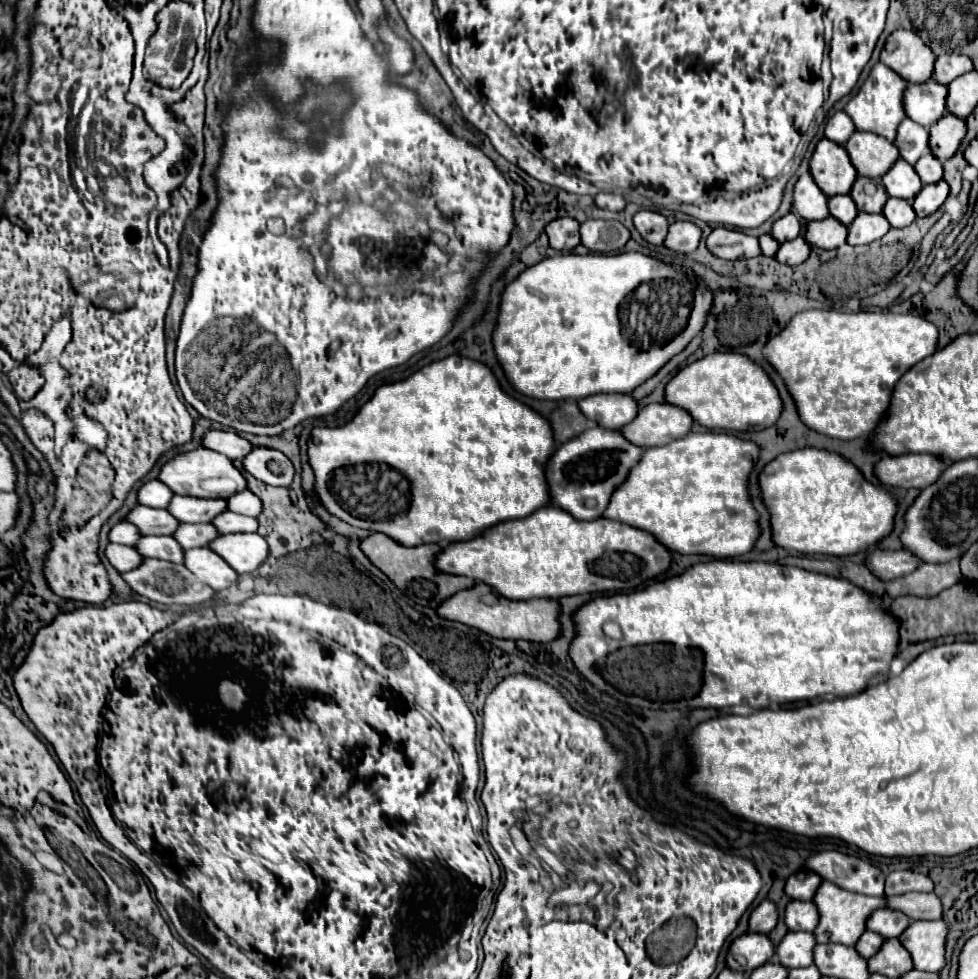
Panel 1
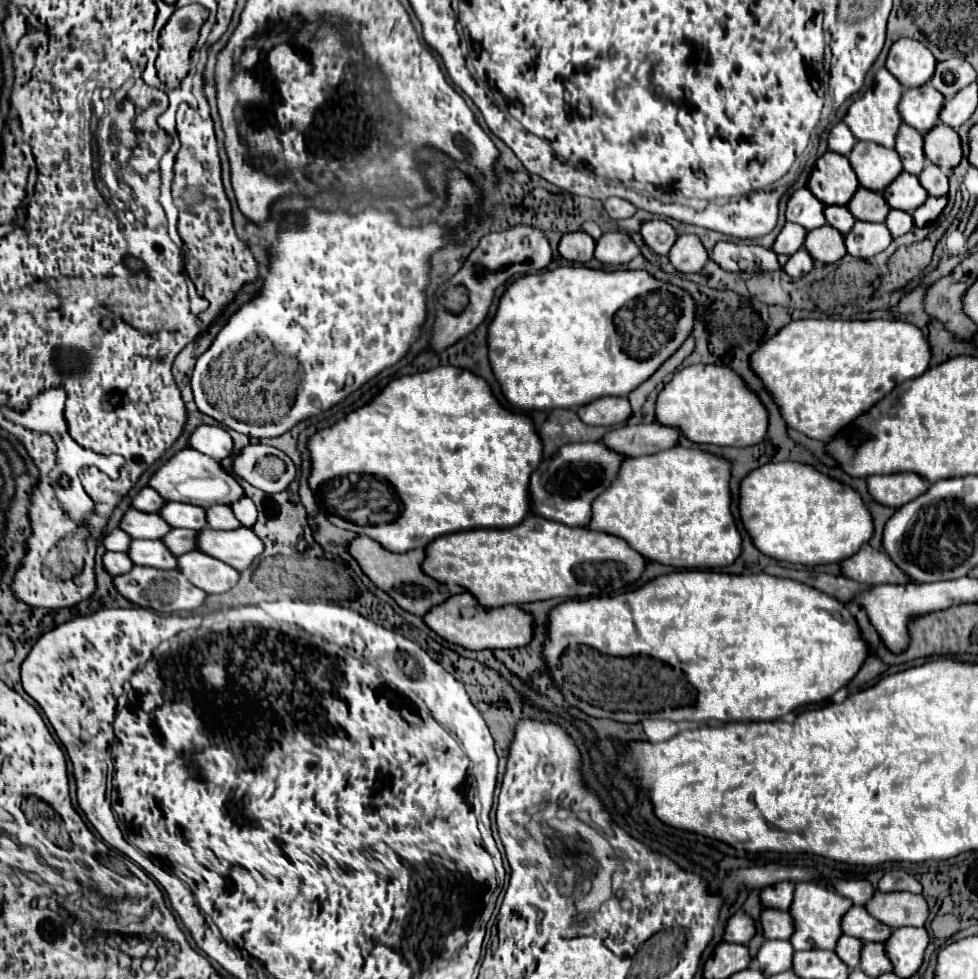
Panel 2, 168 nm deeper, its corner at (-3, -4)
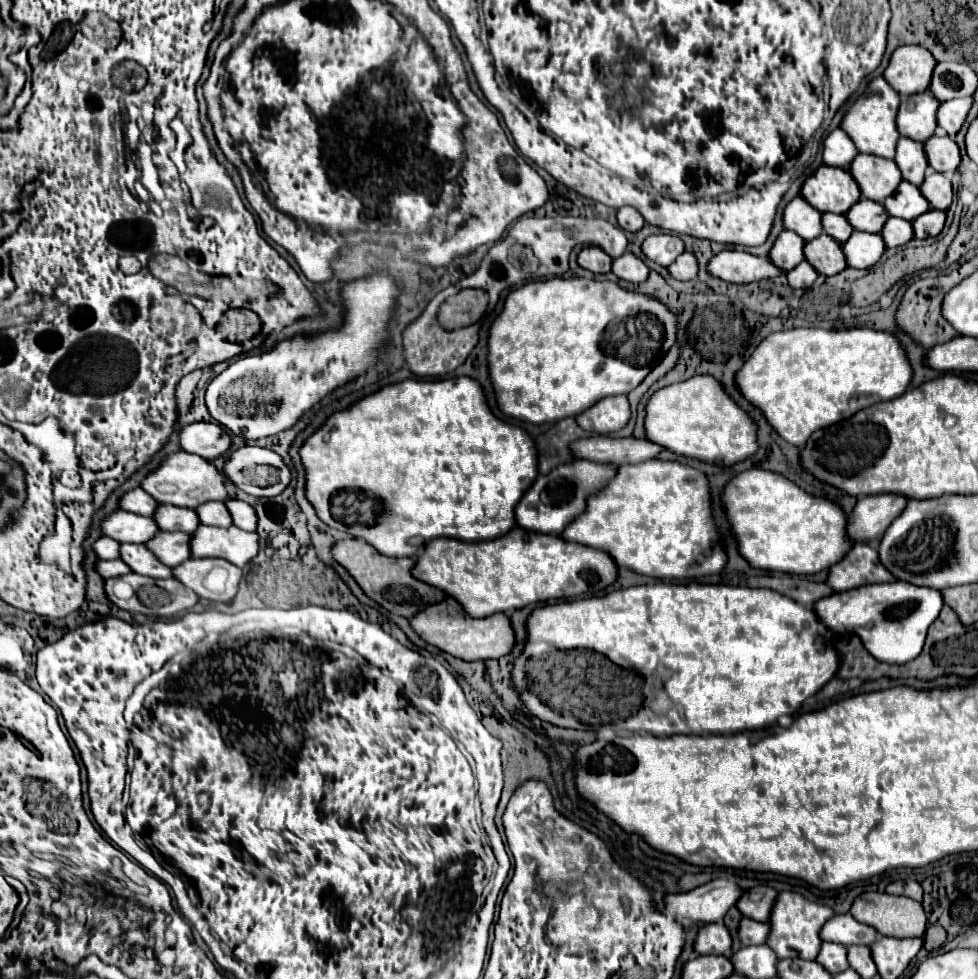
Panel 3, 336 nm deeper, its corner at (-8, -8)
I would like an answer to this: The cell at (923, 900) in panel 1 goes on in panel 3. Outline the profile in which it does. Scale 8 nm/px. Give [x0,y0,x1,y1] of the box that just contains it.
[850,893,928,939]

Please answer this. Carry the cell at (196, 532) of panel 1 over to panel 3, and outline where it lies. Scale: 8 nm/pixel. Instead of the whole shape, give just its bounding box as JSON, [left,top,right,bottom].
[148,531,190,567]

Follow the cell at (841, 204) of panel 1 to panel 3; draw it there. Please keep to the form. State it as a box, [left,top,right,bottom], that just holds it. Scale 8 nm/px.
[822,213,852,243]

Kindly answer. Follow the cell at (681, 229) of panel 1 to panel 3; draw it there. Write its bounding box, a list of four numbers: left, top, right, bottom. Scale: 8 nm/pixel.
[668,251,698,281]

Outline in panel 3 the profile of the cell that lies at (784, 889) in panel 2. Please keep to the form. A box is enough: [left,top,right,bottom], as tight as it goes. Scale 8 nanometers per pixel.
[738,885,778,921]

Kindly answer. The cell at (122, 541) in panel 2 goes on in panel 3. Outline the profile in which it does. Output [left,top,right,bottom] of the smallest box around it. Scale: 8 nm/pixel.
[94,537,120,559]

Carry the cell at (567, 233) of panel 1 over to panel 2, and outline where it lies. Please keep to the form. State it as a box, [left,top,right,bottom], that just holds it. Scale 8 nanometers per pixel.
[559,231,595,263]

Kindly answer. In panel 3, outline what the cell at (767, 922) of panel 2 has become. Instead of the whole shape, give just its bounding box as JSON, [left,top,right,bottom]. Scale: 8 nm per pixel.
[740,919,770,945]

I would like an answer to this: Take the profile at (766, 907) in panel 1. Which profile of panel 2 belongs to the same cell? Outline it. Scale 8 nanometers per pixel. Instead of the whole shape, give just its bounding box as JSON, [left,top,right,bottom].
[723,911,755,945]

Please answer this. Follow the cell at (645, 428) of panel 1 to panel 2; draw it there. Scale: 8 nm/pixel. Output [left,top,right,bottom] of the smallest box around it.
[601,423,681,457]

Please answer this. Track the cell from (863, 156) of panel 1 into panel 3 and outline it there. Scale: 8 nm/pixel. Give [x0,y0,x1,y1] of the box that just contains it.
[850,155,902,203]

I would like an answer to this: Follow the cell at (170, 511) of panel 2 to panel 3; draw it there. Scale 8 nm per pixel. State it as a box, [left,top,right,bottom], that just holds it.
[154,505,200,535]

